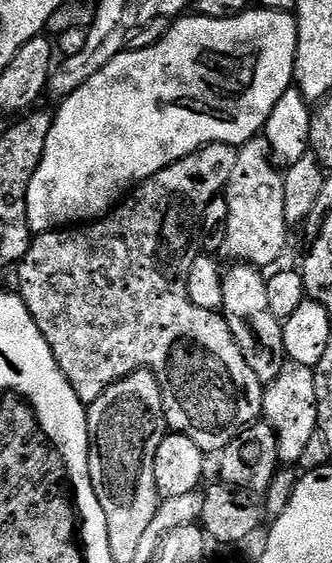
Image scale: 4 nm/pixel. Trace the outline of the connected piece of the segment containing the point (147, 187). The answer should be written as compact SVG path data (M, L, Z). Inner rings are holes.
M213 142L202 149L184 156L180 161L174 162L168 168L156 172L148 180L139 182L128 197L119 202L117 207L110 211L105 218L99 218L89 224L79 225L77 228L63 228L61 230L49 230L46 234L37 235L31 241L28 252L22 257L22 261L16 267L18 273L17 293L21 294L32 320L36 320L36 328L44 336L44 340L52 348L52 356L56 356L56 364L60 364L60 372L72 384L72 392L82 401L83 406L89 408L98 397L112 384L116 384L120 378L126 378L139 370L148 370L155 374L162 389L164 400L164 412L166 413L166 425L175 434L188 436L192 444L196 444L204 452L221 452L233 440L233 438L246 429L253 426L262 418L262 391L264 383L256 380L252 368L248 368L244 356L240 356L240 348L228 328L226 319L217 310L205 310L196 308L188 296L188 276L192 272L192 264L198 259L202 244L202 217L212 204L212 200L219 197L225 191L228 180L232 176L232 168L236 168L236 156L238 147L229 146L223 142Z

